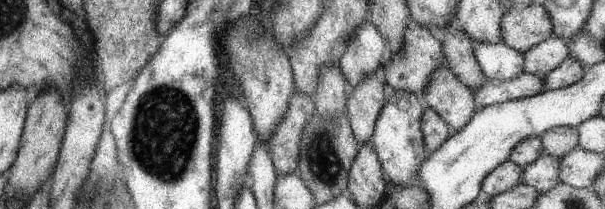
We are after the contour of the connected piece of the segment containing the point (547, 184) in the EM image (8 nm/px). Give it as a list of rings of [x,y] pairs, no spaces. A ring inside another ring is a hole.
[[[542,154],[531,165],[523,167],[524,184],[533,186],[538,192],[552,190],[561,182],[561,159]]]

